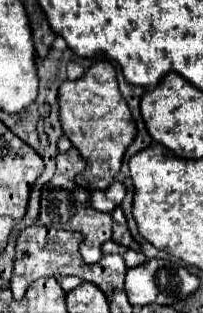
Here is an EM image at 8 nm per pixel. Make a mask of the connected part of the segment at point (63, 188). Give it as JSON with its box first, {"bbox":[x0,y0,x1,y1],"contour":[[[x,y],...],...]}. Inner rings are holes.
{"bbox":[39,148,113,264],"contour":[[[71,148],[67,152],[59,152],[55,162],[57,162],[57,170],[55,170],[53,178],[49,180],[49,186],[45,186],[45,190],[41,190],[39,222],[47,224],[47,226],[59,226],[63,230],[81,232],[85,238],[79,246],[79,252],[87,264],[95,264],[103,256],[101,244],[111,238],[113,218],[111,218],[111,214],[93,210],[91,202],[89,202],[89,192],[75,182],[75,174],[83,172],[83,168],[85,168],[85,160],[81,158],[81,154],[75,148]]]}

